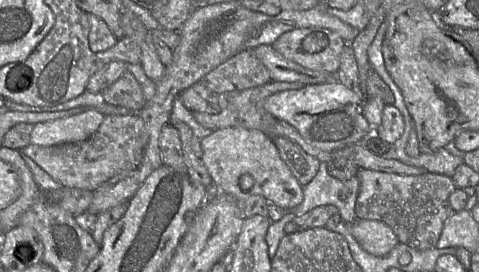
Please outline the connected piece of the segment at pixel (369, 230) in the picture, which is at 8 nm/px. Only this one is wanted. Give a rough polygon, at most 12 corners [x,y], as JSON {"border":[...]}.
{"border":[[357,218],[349,230],[375,256],[399,243],[390,226]]}

